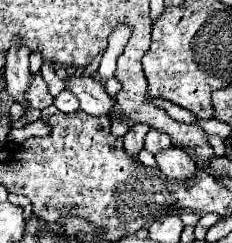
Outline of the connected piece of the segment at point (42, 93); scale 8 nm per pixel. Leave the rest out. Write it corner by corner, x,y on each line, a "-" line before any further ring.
40,75
32,77
32,87
28,89
28,101
34,109
40,109
40,111
46,109
48,105
52,105
52,101
54,101
54,97
48,91
46,81

